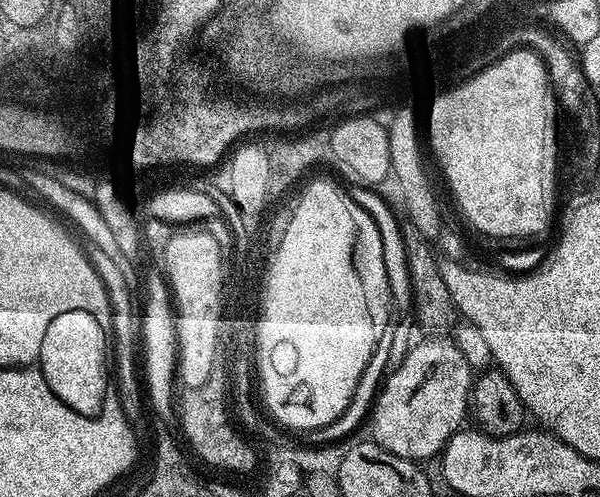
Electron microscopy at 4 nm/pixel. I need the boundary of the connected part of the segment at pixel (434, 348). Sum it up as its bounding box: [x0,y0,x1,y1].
[370,334,474,462]

